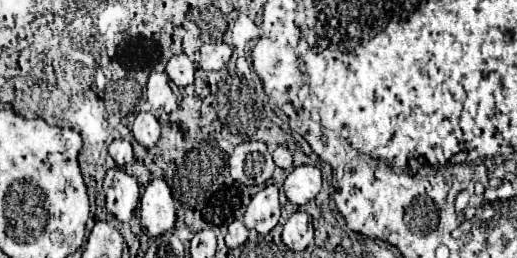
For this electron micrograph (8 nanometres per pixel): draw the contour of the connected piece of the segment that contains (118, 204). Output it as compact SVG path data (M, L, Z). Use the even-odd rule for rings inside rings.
M110 169L104 179L106 211L118 221L130 221L138 205L138 183L124 169Z

